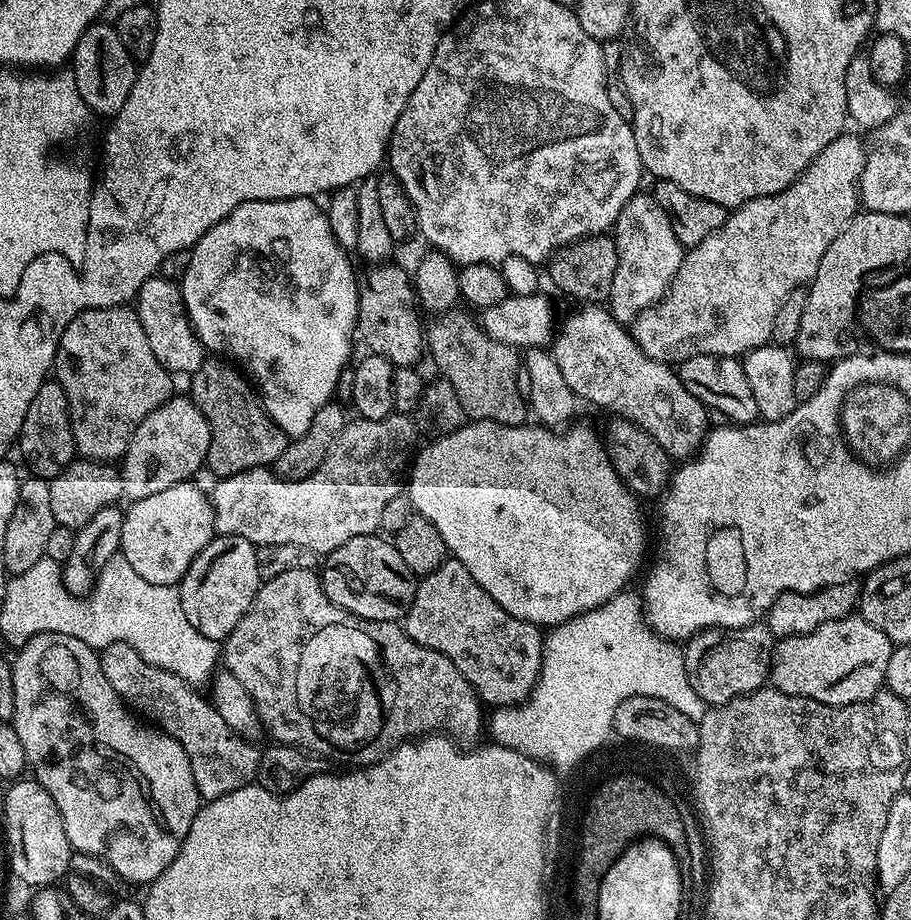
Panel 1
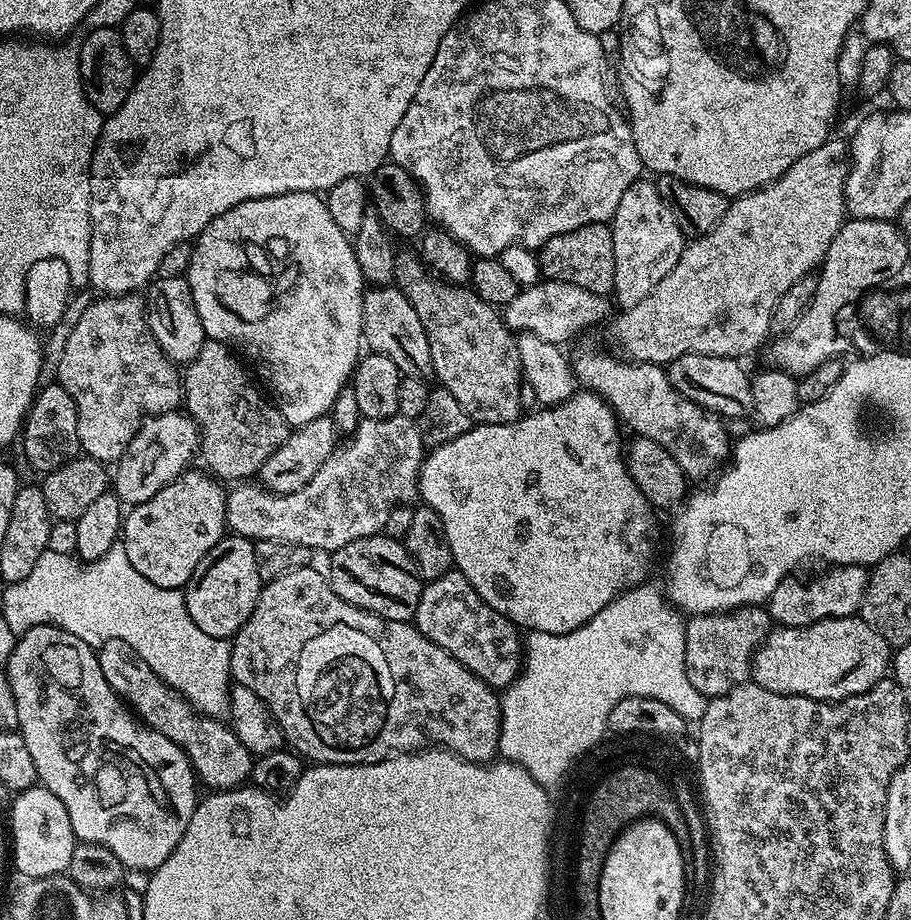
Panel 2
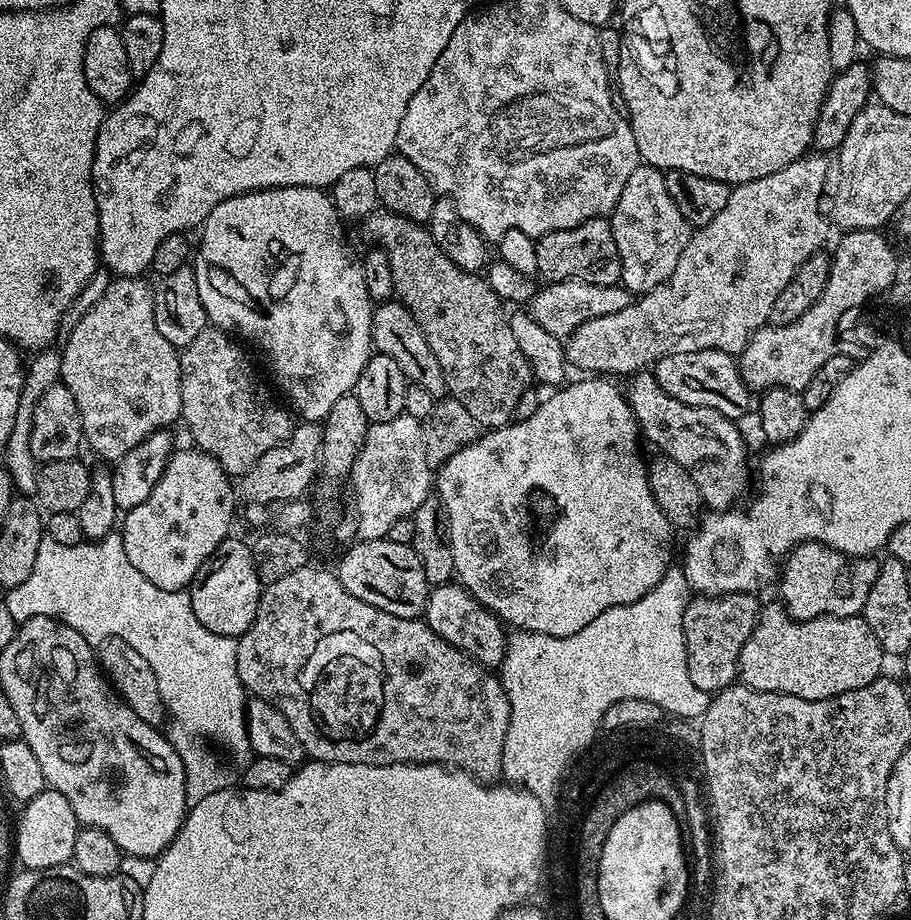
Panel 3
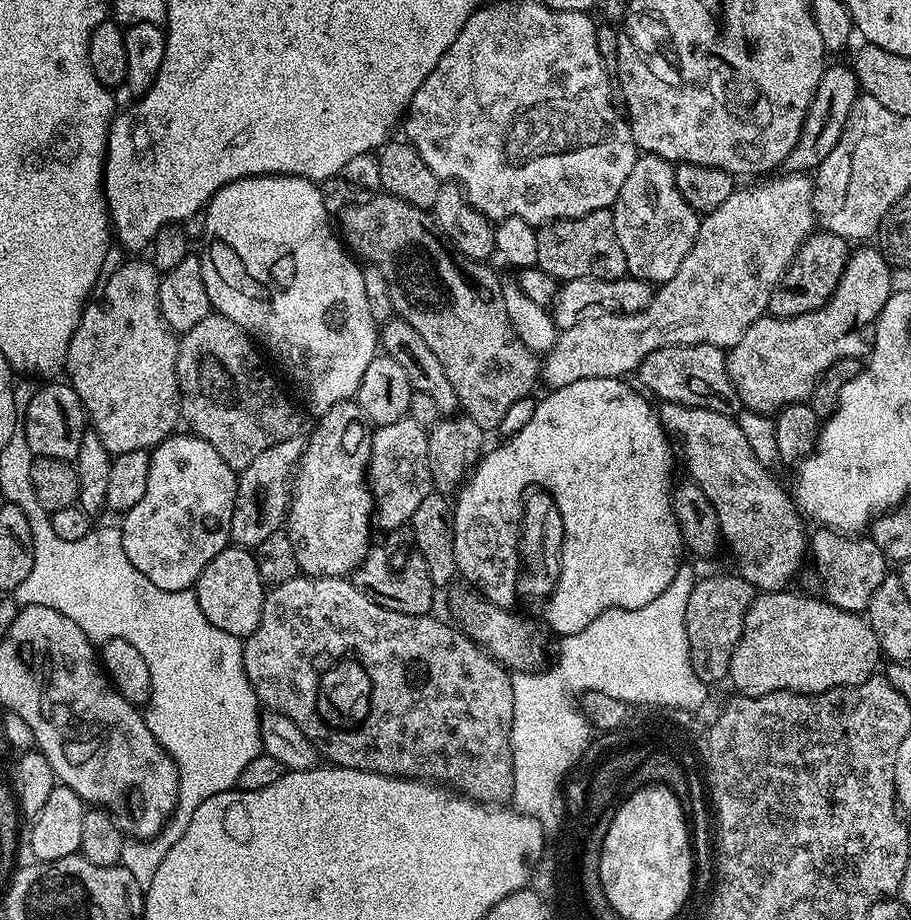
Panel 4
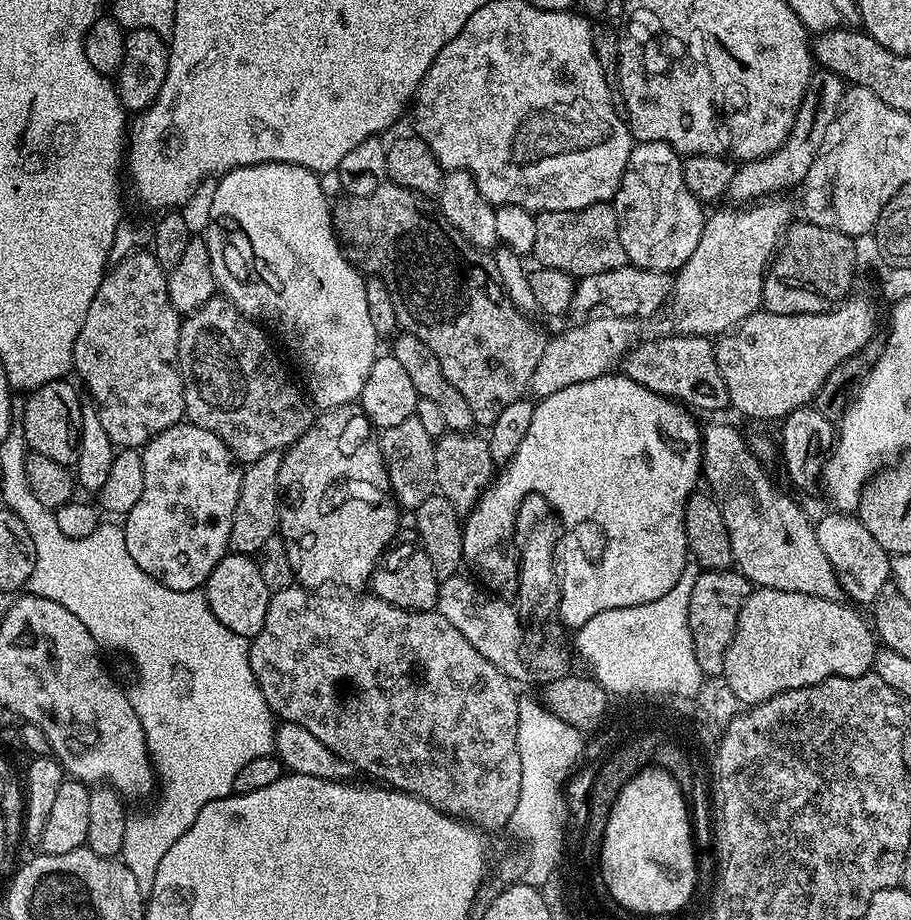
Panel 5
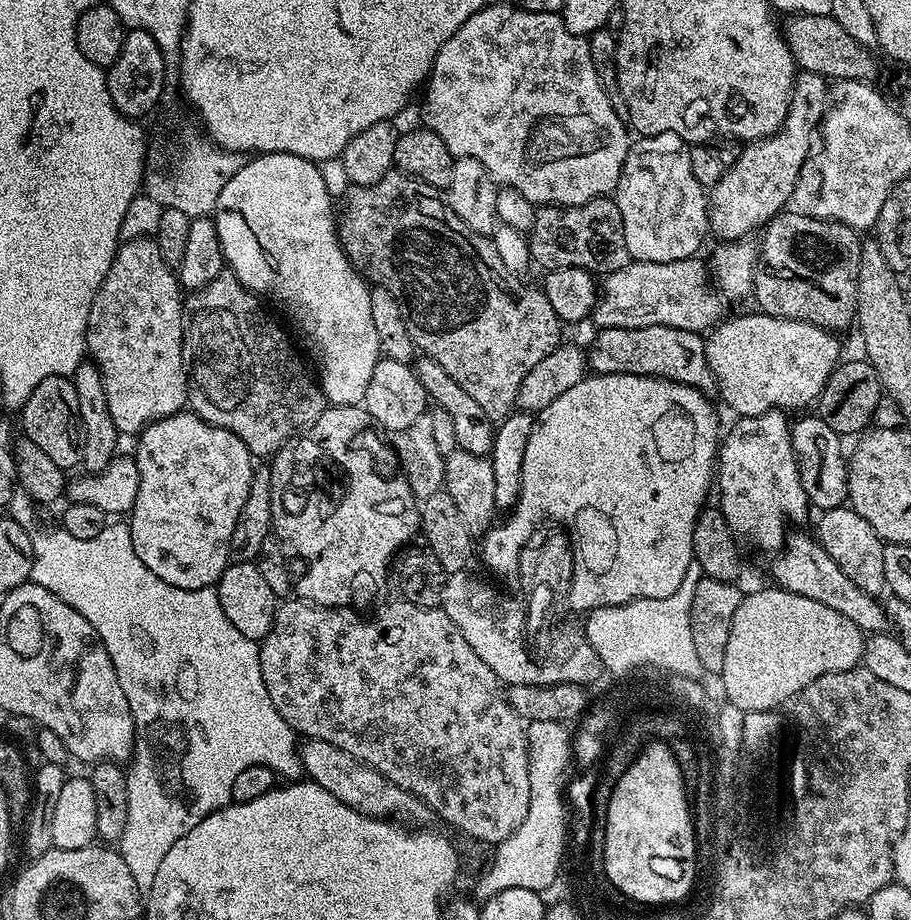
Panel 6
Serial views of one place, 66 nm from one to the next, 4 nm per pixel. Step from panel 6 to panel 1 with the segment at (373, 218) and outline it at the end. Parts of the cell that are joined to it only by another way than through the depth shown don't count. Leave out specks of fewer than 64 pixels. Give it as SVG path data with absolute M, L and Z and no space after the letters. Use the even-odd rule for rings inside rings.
M464 312L443 313L432 329L426 332L426 348L443 379L454 388L464 411L473 421L489 420L499 424L522 424L529 415L526 398L518 394L518 378L522 356L509 344L498 342L484 333L475 319Z

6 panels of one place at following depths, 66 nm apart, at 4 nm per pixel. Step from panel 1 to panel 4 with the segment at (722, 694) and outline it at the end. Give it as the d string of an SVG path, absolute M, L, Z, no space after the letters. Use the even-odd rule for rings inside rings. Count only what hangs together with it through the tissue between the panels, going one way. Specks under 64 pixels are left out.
M739 574L708 576L697 579L690 598L686 601L686 638L690 650L690 666L702 682L715 686L719 680L728 680L730 658L742 638L742 626L753 600L758 595L749 580Z

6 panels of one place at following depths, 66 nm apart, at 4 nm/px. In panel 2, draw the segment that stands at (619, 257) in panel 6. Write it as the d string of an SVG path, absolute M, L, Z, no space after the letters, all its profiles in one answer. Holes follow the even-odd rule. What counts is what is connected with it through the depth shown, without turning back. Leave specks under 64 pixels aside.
M607 223L578 226L578 230L558 234L540 247L538 257L543 279L570 282L574 286L601 294L611 293L614 289L614 238Z

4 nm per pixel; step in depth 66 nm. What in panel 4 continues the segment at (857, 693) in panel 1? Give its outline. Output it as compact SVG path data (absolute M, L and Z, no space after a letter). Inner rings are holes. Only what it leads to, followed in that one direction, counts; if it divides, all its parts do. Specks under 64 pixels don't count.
M781 590L778 592L760 592L753 600L750 610L746 614L746 622L742 626L742 638L730 658L730 670L728 680L736 687L735 691L741 696L765 696L771 692L825 692L831 688L845 688L866 682L877 671L876 663L882 660L878 638L875 637L874 630L868 625L867 619L861 613L847 612L838 606L834 606L829 600L817 598L814 600L810 596L799 596L793 590Z

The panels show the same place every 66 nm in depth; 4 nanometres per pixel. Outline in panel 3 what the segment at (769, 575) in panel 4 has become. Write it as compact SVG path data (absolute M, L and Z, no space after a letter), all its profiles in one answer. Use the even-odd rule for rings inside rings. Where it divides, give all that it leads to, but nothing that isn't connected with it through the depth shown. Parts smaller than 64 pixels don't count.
M644 370L631 377L632 385L626 388L626 399L632 407L639 431L643 437L653 444L663 455L678 462L694 478L695 485L701 491L703 503L712 510L727 510L733 507L739 496L748 492L748 448L744 445L744 436L739 432L737 421L718 414L718 410L710 410L706 406L690 406L662 390L658 386L655 375Z

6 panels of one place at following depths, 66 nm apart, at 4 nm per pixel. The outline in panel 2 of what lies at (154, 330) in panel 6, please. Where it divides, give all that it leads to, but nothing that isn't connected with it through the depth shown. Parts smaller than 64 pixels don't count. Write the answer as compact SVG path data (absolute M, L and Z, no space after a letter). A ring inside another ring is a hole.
M104 294L96 299L100 300L72 321L70 339L56 367L56 380L74 398L81 453L108 466L122 458L149 416L181 407L182 376L148 331L146 304L139 295Z

